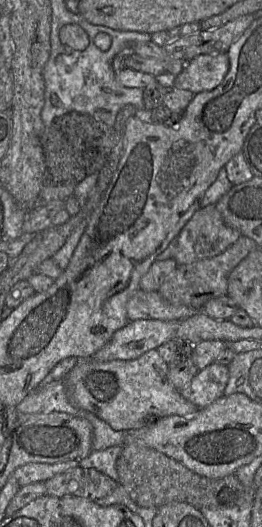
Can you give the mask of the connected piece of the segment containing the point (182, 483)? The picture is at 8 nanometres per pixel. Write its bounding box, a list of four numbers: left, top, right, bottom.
[116,444,246,509]

